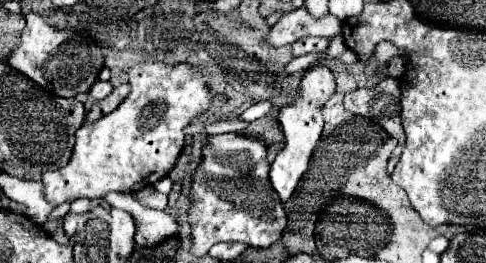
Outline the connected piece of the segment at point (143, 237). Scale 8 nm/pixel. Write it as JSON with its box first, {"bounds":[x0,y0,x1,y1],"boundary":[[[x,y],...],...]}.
{"bounds":[104,192,178,246],"boundary":[[[109,192],[104,199],[111,207],[122,208],[132,214],[136,220],[134,240],[140,246],[154,246],[168,236],[178,234],[178,224],[168,212],[142,206],[132,194]]]}

